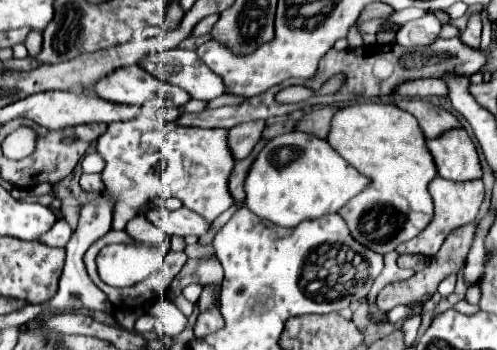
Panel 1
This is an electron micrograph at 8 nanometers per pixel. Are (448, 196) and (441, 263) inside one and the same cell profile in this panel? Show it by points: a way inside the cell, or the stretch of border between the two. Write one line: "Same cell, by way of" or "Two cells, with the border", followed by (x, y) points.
Two cells, with the border (431, 256), (434, 256), (440, 250), (442, 243), (454, 229), (476, 220)

